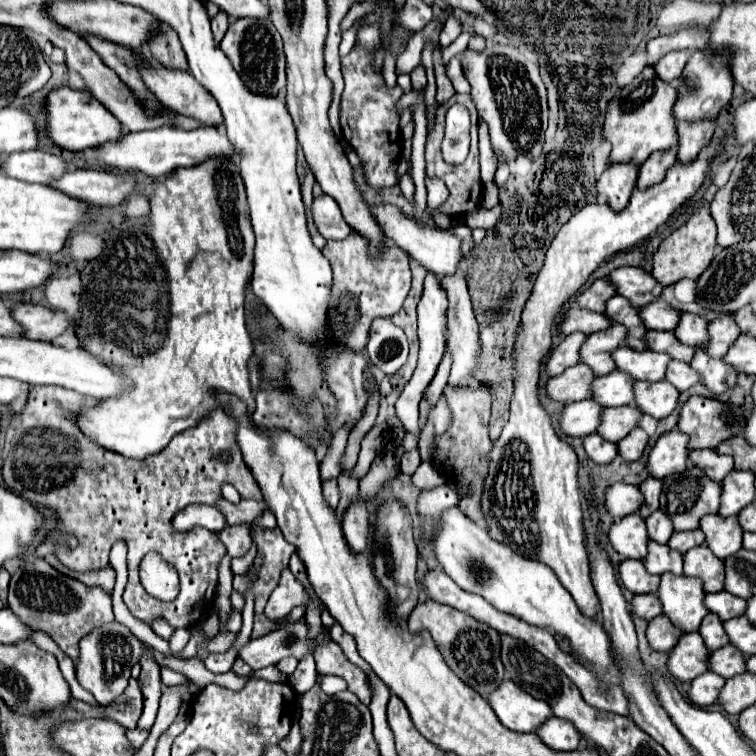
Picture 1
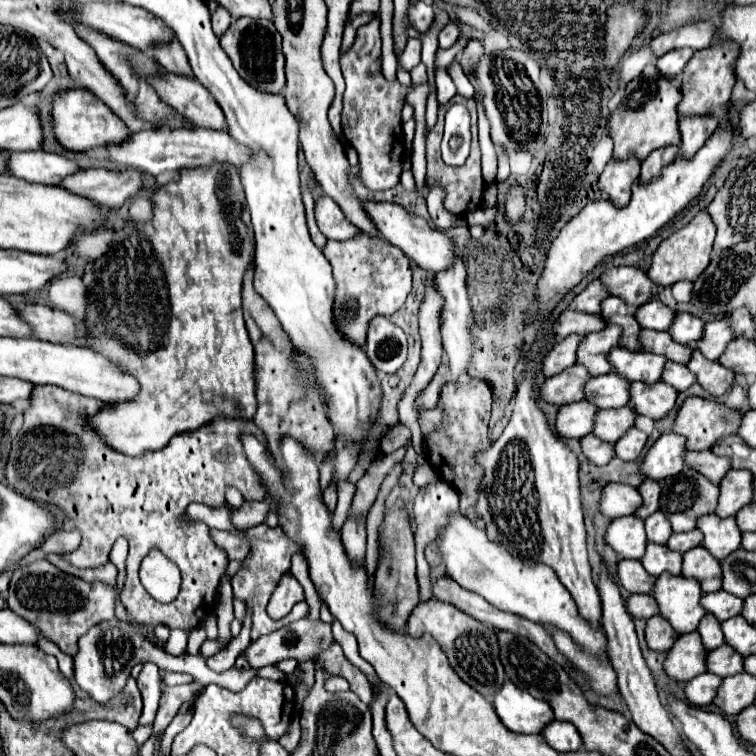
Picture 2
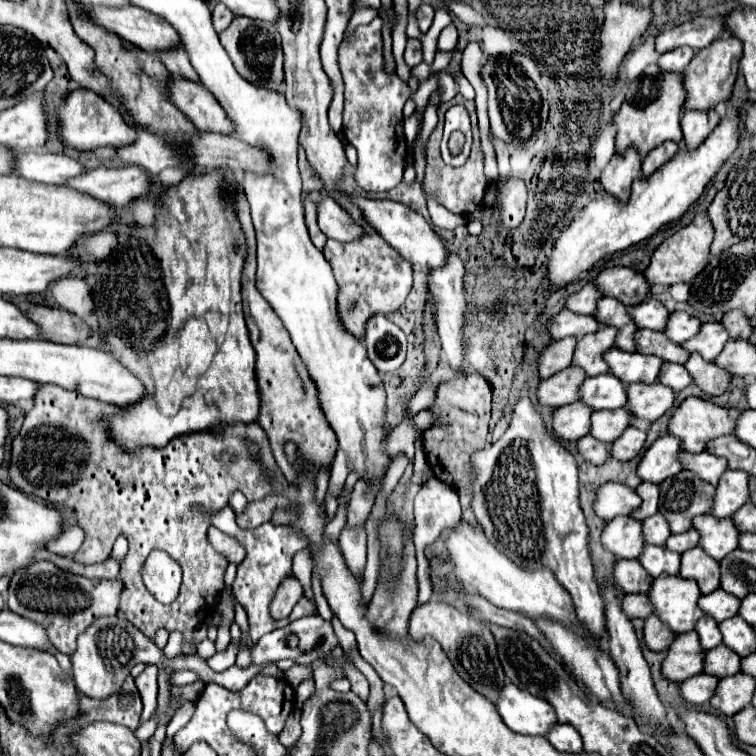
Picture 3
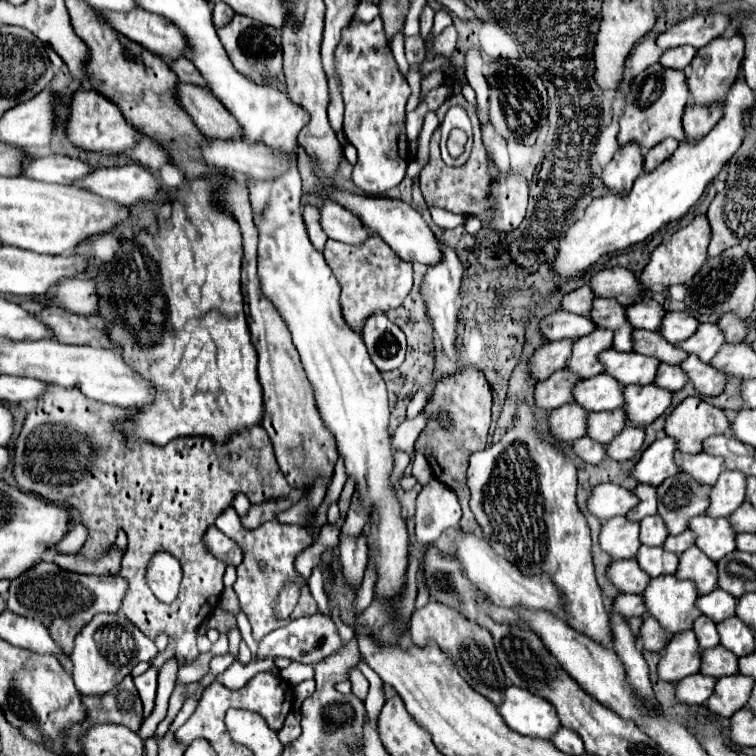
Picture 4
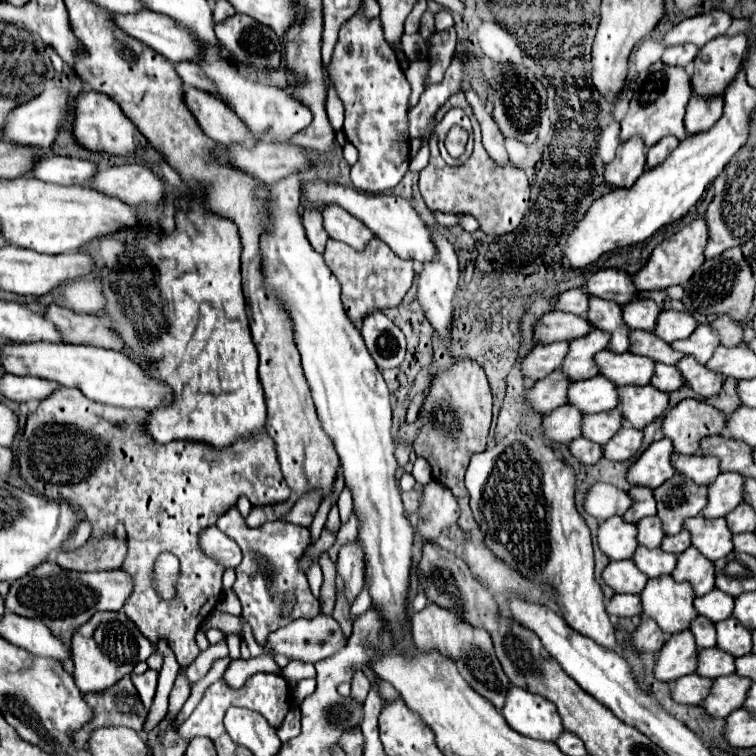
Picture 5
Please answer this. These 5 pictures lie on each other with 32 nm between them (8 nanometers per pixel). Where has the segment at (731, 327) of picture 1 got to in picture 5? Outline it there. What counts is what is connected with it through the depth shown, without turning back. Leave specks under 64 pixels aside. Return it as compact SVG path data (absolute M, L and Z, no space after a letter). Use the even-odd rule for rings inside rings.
M702 324L696 328L696 332L692 332L692 336L688 340L676 340L670 346L682 354L694 356L698 364L706 364L712 358L718 344L720 344L720 340L714 334L714 330L710 328L710 324Z

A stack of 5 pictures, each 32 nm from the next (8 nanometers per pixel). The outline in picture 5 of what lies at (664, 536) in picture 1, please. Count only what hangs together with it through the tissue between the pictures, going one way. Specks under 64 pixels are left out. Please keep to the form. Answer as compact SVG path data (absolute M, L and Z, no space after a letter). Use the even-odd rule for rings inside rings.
M648 516L644 520L640 520L636 524L638 528L638 534L636 534L636 540L640 546L646 546L646 548L656 548L660 546L660 540L664 538L664 532L662 532L662 522L658 516Z

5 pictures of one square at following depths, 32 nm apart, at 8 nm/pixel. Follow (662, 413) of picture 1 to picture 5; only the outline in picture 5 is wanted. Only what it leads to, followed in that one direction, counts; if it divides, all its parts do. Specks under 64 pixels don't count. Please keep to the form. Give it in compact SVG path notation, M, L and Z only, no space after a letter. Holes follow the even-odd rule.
M624 386L618 388L620 406L624 420L632 424L632 428L644 430L654 418L658 418L668 406L668 394L654 386Z

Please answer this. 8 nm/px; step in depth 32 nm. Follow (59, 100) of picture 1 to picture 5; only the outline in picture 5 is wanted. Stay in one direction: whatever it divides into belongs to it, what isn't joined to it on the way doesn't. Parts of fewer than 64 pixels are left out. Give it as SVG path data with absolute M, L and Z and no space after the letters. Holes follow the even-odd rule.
M86 92L76 98L74 108L76 108L76 120L74 120L72 132L74 132L76 142L88 150L128 156L136 152L136 148L140 148L140 144L144 144L146 140L142 132L136 128L136 124L132 124L128 116L124 116L122 108L110 96L104 96L100 92Z

